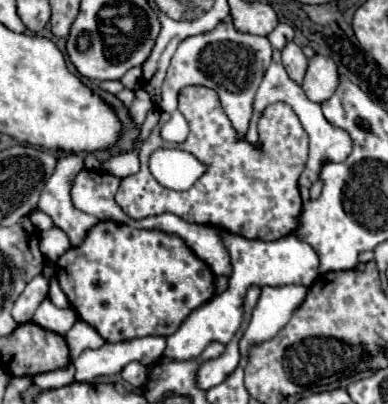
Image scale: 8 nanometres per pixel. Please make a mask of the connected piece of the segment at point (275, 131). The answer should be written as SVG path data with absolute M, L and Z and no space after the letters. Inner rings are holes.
M188 86L182 90L180 94L180 112L186 118L188 126L190 126L190 136L186 142L182 144L172 144L162 140L160 136L160 128L166 124L168 120L168 112L162 112L158 126L152 130L152 134L148 136L148 140L142 144L140 148L140 170L132 176L126 176L120 180L120 188L116 192L116 204L134 220L140 218L148 218L148 216L156 216L156 214L176 214L186 222L194 222L194 224L212 224L216 228L222 228L230 234L238 234L244 238L256 238L256 240L278 240L282 236L288 236L296 230L298 226L298 216L302 210L302 200L300 200L300 192L298 192L298 178L302 174L308 159L309 139L302 124L296 116L294 110L282 102L268 106L266 114L262 114L260 122L258 122L258 136L260 136L260 146L250 144L248 140L240 140L236 130L232 128L228 116L224 114L218 94L214 94L214 90L204 88L204 86ZM156 148L180 148L186 152L192 152L202 164L208 166L208 170L196 180L196 184L186 190L186 192L176 192L176 190L168 190L164 186L160 186L154 176L148 170L148 158Z

